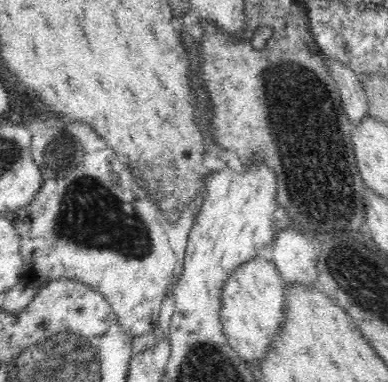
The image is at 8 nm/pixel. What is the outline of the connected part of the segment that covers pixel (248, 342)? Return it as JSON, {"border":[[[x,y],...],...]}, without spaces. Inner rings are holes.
{"border":[[[268,256],[243,263],[223,284],[220,321],[231,348],[250,365],[262,361],[285,320],[285,282]]]}

